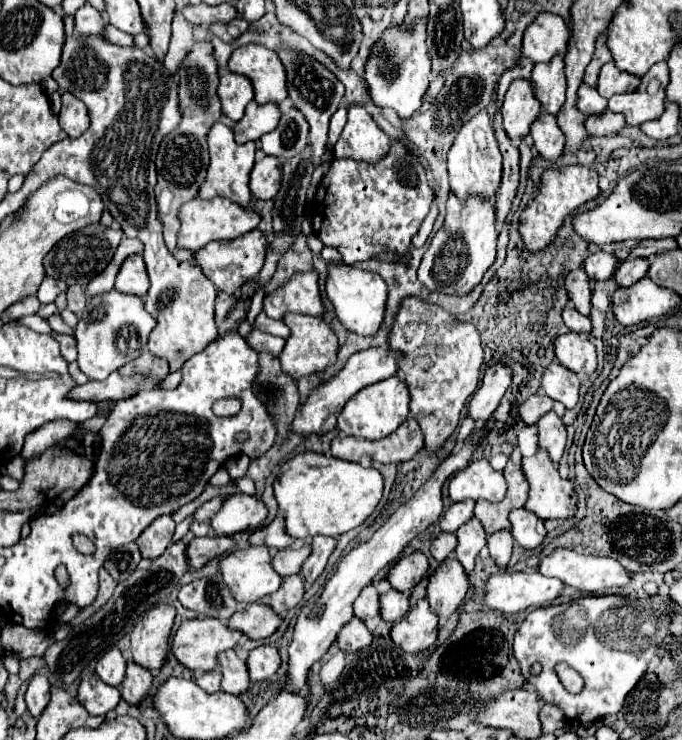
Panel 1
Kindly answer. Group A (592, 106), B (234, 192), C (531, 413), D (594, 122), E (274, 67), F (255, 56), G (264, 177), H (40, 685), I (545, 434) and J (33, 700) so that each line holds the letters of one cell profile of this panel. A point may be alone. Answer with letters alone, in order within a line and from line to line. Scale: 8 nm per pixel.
A
B
C
D
E F
G
H J
I

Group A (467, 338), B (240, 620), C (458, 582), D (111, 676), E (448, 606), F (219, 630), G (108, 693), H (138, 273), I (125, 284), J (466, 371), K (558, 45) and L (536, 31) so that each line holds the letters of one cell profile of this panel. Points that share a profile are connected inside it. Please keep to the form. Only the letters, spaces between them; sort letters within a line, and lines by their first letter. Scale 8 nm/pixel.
A J
B
C E
D
F
G
H I
K L

